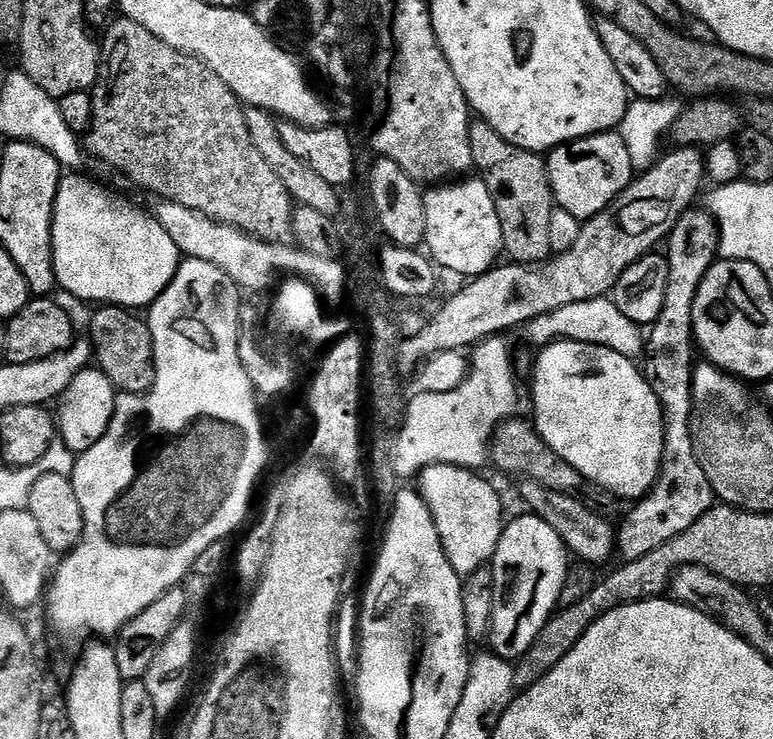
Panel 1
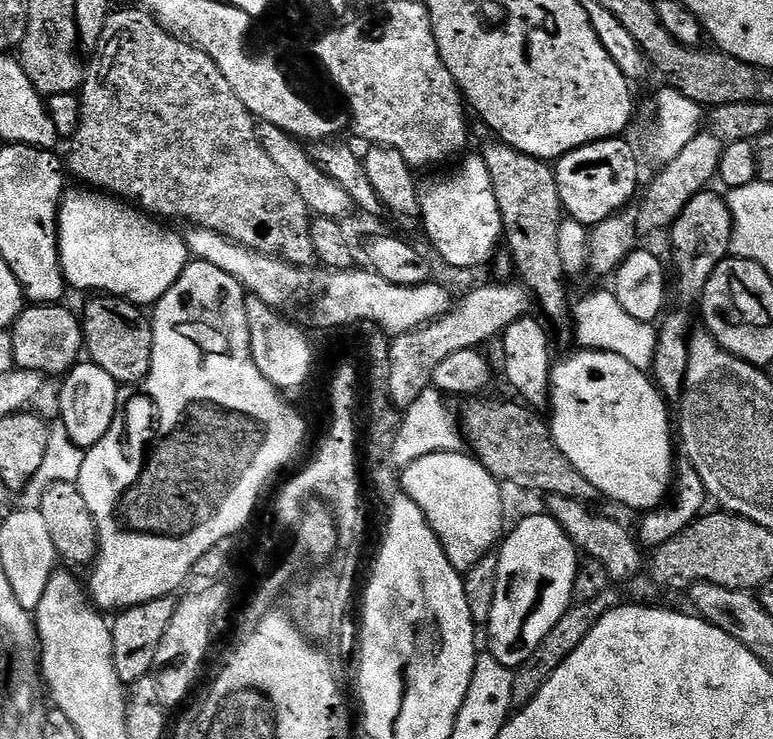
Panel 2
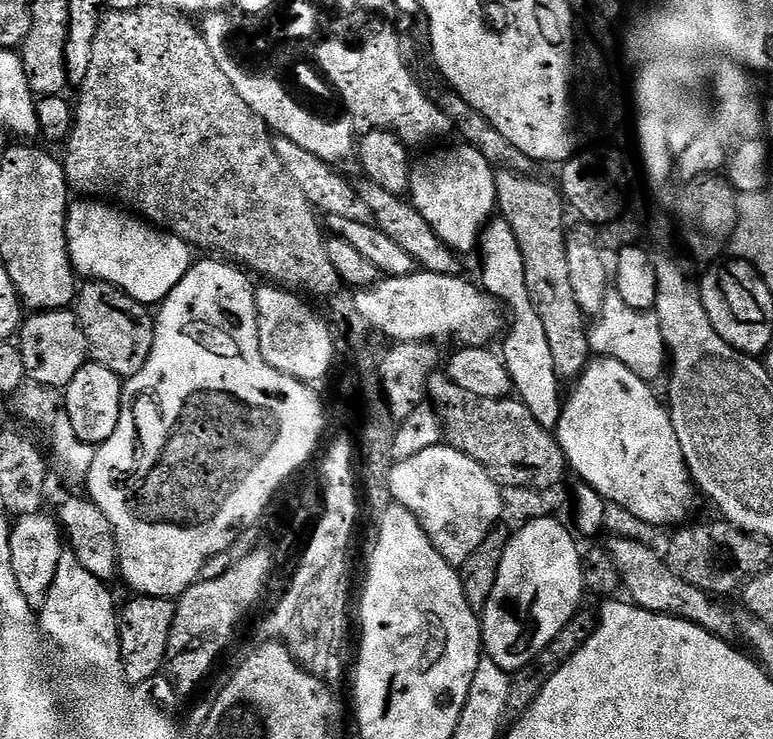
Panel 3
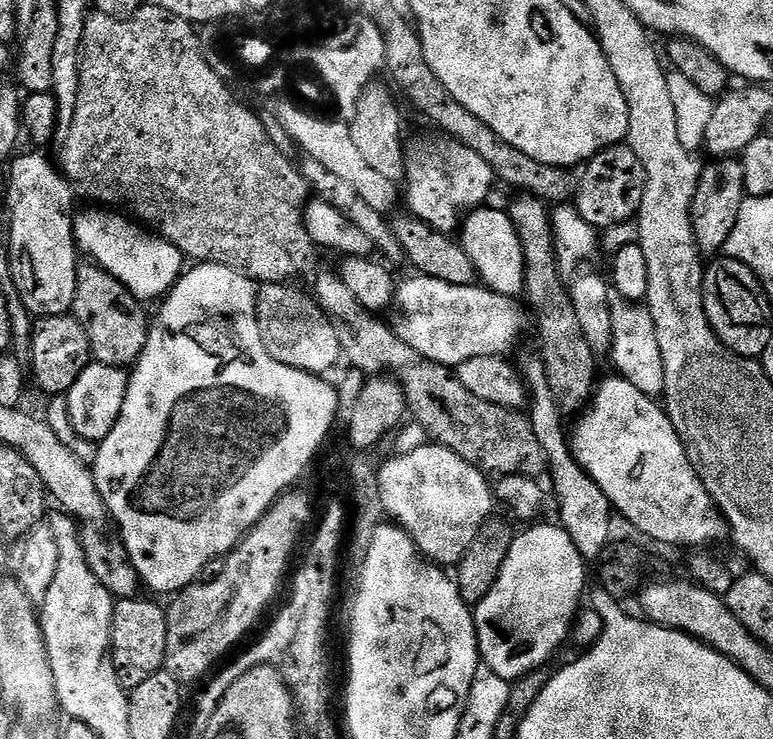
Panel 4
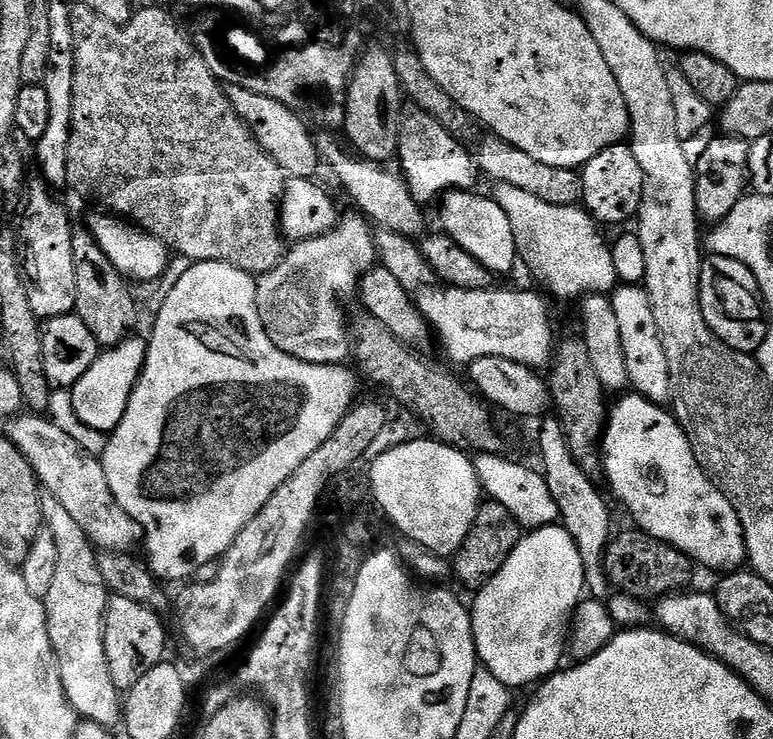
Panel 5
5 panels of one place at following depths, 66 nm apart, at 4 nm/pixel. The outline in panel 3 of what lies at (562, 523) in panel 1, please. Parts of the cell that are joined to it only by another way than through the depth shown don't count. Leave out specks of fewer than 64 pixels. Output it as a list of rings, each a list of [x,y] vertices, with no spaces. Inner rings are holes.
[[[616,536],[606,544],[609,558],[617,568],[623,587],[632,595],[631,603],[637,608],[645,608],[658,612],[661,616],[676,616],[691,624],[697,624],[715,636],[731,641],[737,635],[733,613],[723,608],[717,597],[698,590],[698,586],[690,586],[681,576],[676,575],[667,563],[652,548],[647,548],[640,540],[627,540],[624,536]]]

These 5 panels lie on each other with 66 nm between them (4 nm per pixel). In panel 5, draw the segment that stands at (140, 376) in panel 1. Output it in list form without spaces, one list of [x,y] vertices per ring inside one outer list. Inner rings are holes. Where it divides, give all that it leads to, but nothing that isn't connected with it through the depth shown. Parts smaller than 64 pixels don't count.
[[[77,227],[72,233],[72,249],[74,250],[74,294],[76,295],[75,315],[86,322],[90,334],[94,336],[101,349],[115,348],[116,345],[129,339],[132,327],[136,324],[136,300],[132,297],[129,281],[114,266],[106,254],[98,246],[87,227]]]

